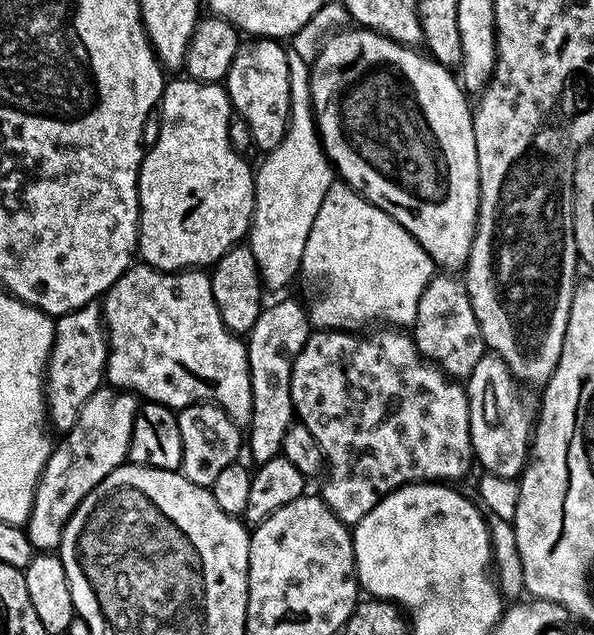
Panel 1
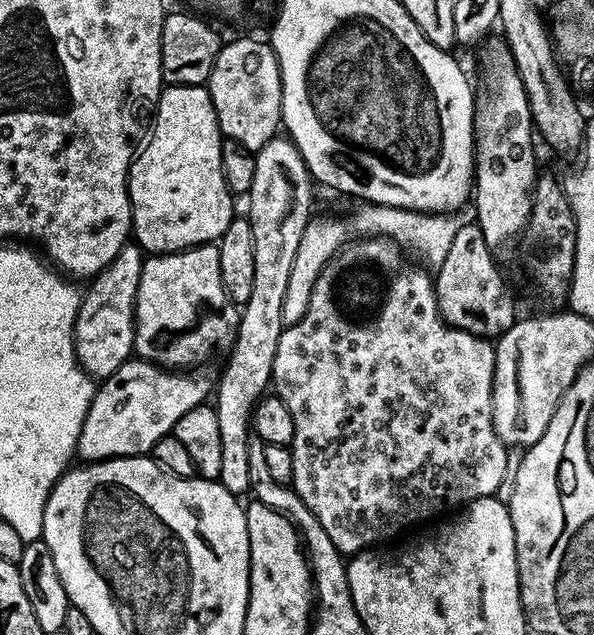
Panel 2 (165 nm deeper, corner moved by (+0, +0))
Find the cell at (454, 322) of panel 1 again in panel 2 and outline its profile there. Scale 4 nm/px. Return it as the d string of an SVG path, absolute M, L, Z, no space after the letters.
M467 224L458 230L450 251L434 272L436 305L440 317L450 327L475 336L498 338L516 323L516 306L504 285L504 276L500 273L496 260L490 246L486 246L486 238L478 225Z

